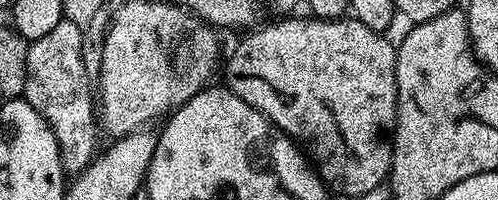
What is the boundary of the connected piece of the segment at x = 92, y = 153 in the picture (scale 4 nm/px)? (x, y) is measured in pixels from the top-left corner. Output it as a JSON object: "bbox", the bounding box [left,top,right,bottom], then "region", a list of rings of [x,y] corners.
{"bbox":[25,19,99,177],"region":[[[62,19],[47,37],[29,44],[25,98],[53,127],[59,143],[59,157],[66,176],[76,177],[98,154],[99,115],[95,110],[95,91],[83,65],[83,37],[70,19]]]}

